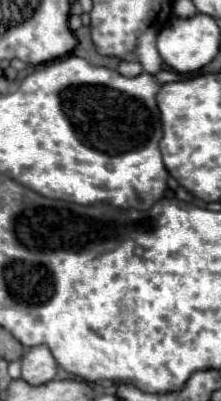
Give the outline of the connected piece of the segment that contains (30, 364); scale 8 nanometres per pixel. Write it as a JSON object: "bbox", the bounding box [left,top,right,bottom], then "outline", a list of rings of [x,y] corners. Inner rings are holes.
{"bbox":[22,345,56,385],"outline":[[[36,345],[26,349],[22,355],[22,379],[30,385],[42,385],[56,377],[56,359],[46,345]]]}

